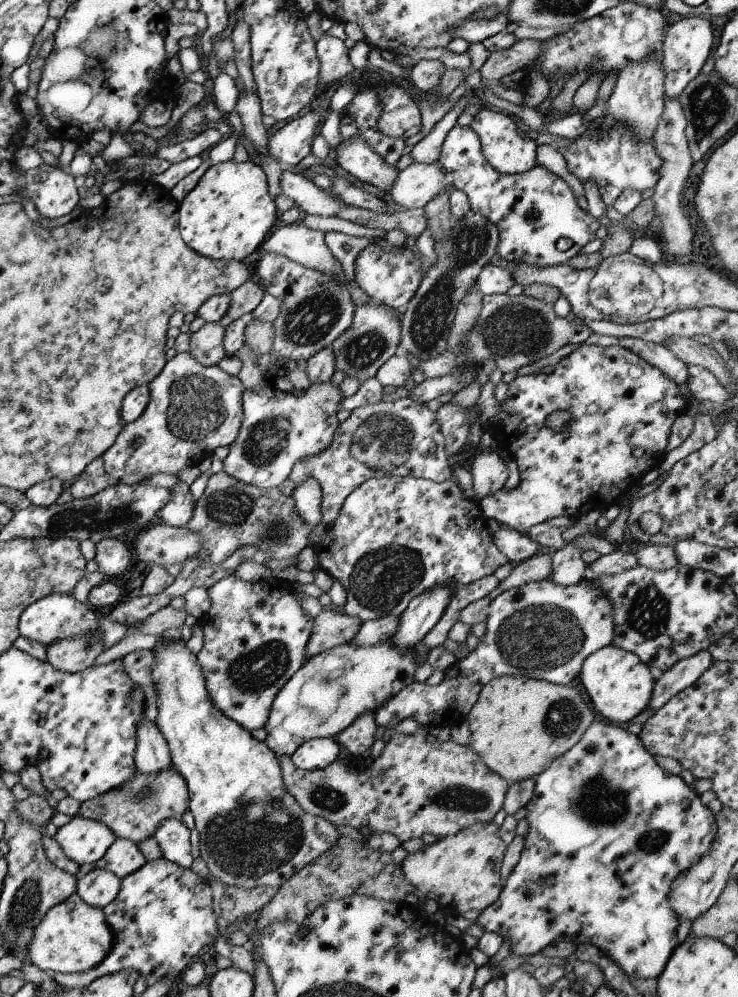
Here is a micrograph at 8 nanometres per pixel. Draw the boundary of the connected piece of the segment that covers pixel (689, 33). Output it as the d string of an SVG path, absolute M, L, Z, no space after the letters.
M680 17L675 23L665 28L661 62L661 69L664 72L665 99L676 99L687 83L697 76L711 52L711 46L713 46L713 34L708 18Z

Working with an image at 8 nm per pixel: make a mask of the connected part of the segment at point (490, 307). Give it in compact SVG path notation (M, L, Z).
M506 293L482 295L476 325L464 338L464 346L470 356L467 353L457 353L455 358L453 353L445 350L439 356L420 362L418 365L425 379L442 377L451 373L456 366L461 367L466 363L472 362L474 367L478 367L485 358L491 358L502 373L511 372L559 350L565 344L580 345L589 334L591 331L583 320L573 322L571 316L559 317L549 303L523 294L514 297Z

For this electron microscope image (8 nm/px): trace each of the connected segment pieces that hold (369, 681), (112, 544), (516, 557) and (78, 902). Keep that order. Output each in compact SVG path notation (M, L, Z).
M387 640L369 646L356 645L351 642L343 643L309 657L275 694L269 709L268 720L263 726L267 732L265 744L275 756L290 756L306 740L319 737L333 738L338 732L346 729L347 725L350 725L359 715L364 712L373 713L391 696L395 696L407 684L414 682L415 657L425 657L428 652L429 650L421 641L411 646L411 649L409 647L400 649Z
M102 538L95 545L95 554L92 558L98 566L98 571L106 578L122 575L130 564L132 554L121 540Z
M499 526L491 535L497 550L513 565L529 558L541 548L535 541L531 541L527 534L521 534L509 526Z
M77 893L70 894L63 902L54 904L35 925L30 941L26 946L27 962L39 970L52 973L78 973L93 968L107 956L112 945L112 932L108 927L102 909L85 904Z

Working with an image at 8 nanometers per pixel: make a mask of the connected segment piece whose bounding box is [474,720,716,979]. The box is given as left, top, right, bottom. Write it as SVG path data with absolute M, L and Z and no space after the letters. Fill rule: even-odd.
M592 720L579 740L561 756L555 757L535 778L531 800L524 806L528 831L523 836L523 847L513 870L507 876L498 897L476 916L475 923L484 932L493 932L507 941L511 954L531 956L542 948L559 941L569 941L576 946L589 943L601 951L628 978L656 979L663 970L668 956L677 942L676 928L680 923L674 910L670 907L668 893L670 884L678 875L693 867L702 859L714 841L716 824L714 815L701 804L699 794L692 786L687 786L679 776L668 775L655 761L640 742L637 735L613 726L603 724L601 720ZM607 838L611 844L597 844L597 840Z

